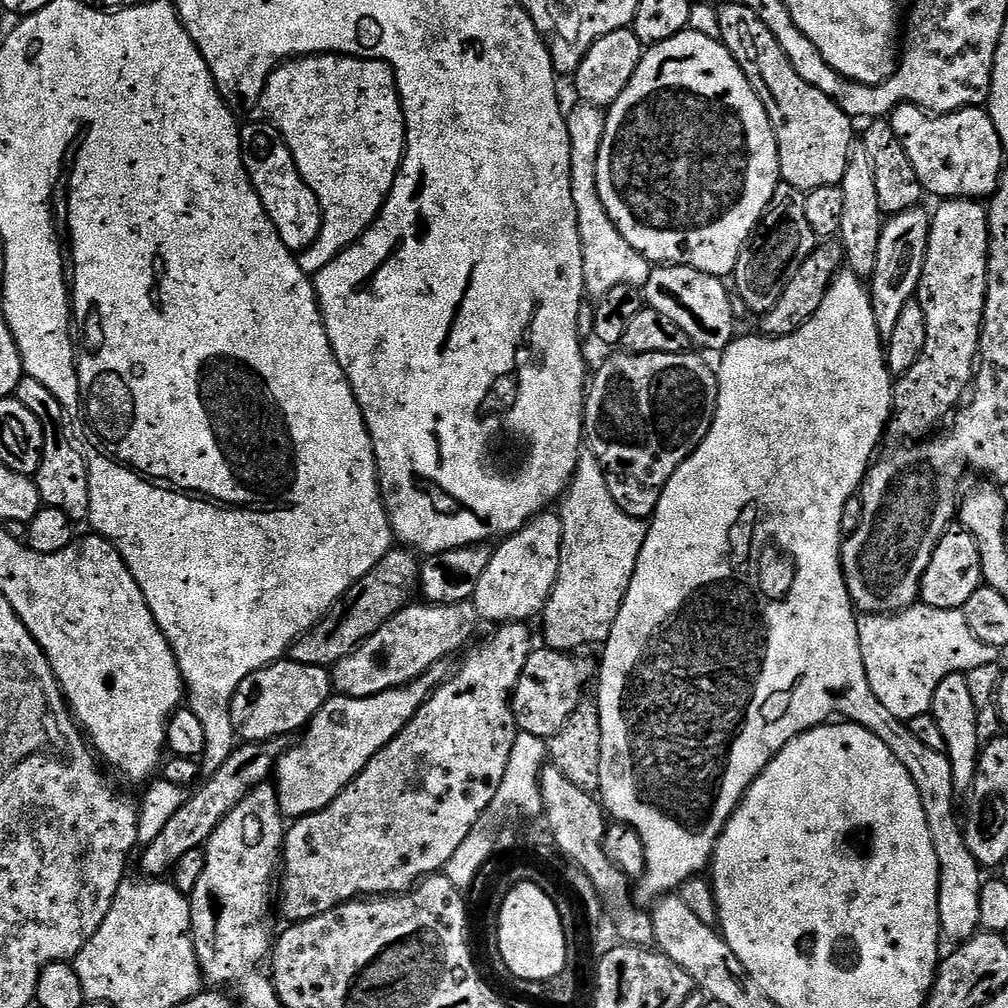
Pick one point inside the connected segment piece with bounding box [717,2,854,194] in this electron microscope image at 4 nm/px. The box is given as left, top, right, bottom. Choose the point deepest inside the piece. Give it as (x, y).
(814, 137)

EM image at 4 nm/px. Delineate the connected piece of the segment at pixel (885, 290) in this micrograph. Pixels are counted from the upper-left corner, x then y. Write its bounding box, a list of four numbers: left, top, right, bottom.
[870,206,930,342]

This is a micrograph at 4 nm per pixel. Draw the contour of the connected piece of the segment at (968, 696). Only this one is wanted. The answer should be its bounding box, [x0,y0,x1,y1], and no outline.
[930,672,982,794]

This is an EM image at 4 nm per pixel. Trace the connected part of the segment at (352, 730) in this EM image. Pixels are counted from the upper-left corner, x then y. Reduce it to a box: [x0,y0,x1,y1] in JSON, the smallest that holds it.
[274,666,446,817]

